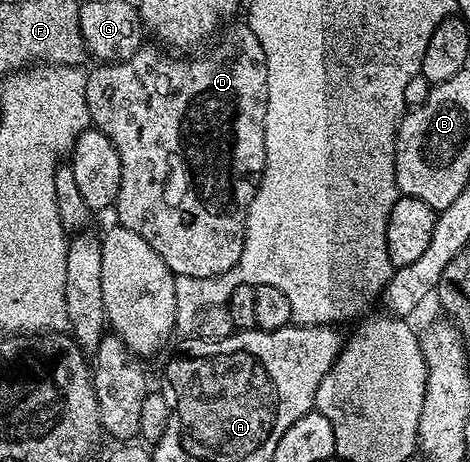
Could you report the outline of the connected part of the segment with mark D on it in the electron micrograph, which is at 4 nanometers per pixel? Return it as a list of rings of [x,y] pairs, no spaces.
[[[239,21],[236,27],[229,27],[218,36],[219,44],[212,51],[207,51],[204,55],[197,56],[196,59],[176,57],[158,46],[155,48],[143,45],[129,58],[122,59],[119,63],[95,65],[95,68],[87,75],[85,101],[89,105],[94,130],[105,133],[105,137],[109,137],[109,141],[113,141],[113,149],[117,149],[117,157],[121,157],[121,189],[113,208],[114,214],[119,214],[118,226],[137,233],[137,237],[141,237],[141,241],[148,243],[153,249],[153,253],[157,253],[157,257],[161,257],[161,261],[165,261],[165,265],[169,265],[169,269],[177,277],[197,277],[198,279],[217,277],[225,274],[229,269],[233,269],[233,265],[237,265],[245,241],[247,210],[263,176],[265,113],[269,101],[265,49],[261,49],[261,43],[257,41],[253,29],[248,27],[246,22]]]

